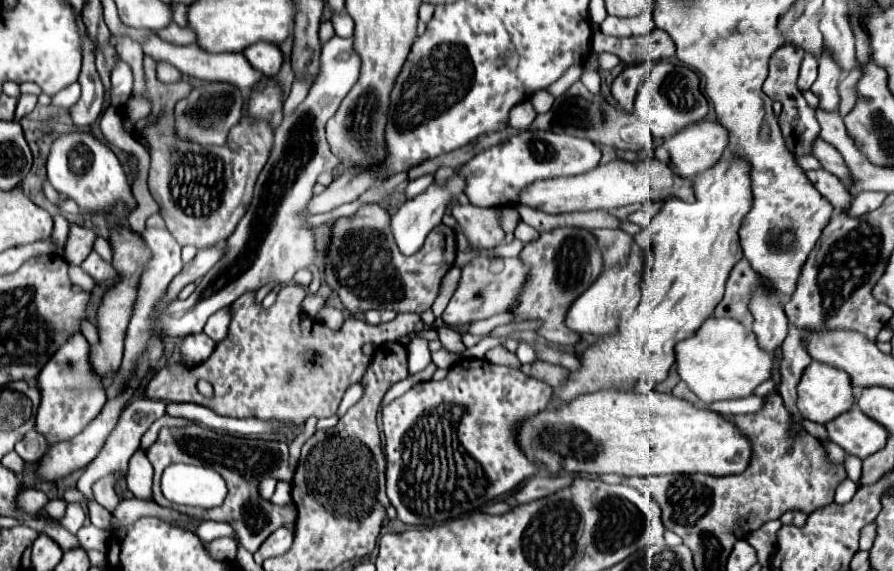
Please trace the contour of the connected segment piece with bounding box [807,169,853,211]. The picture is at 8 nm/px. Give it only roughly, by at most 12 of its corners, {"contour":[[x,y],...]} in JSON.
{"contour":[[823,169],[807,171],[815,189],[839,211],[851,207],[845,183]]}

